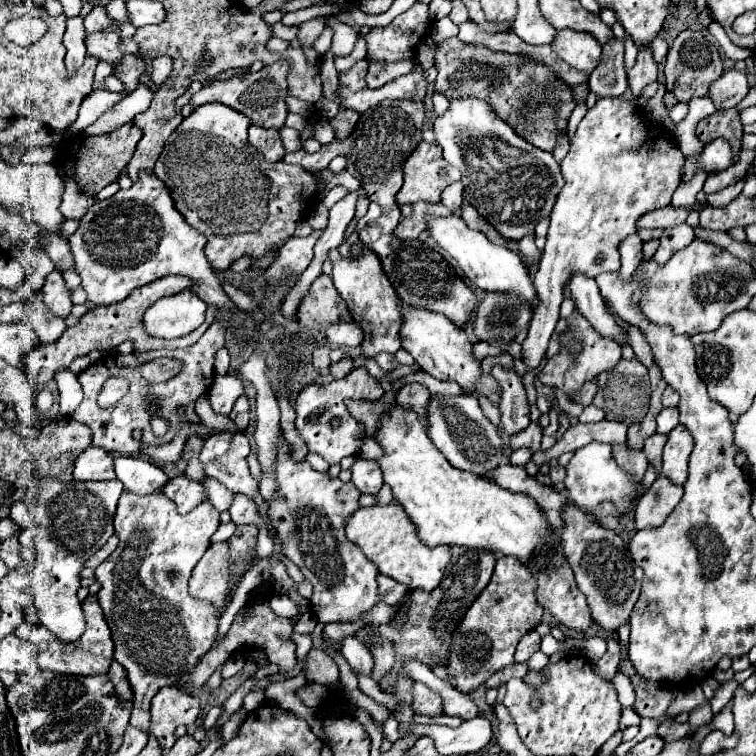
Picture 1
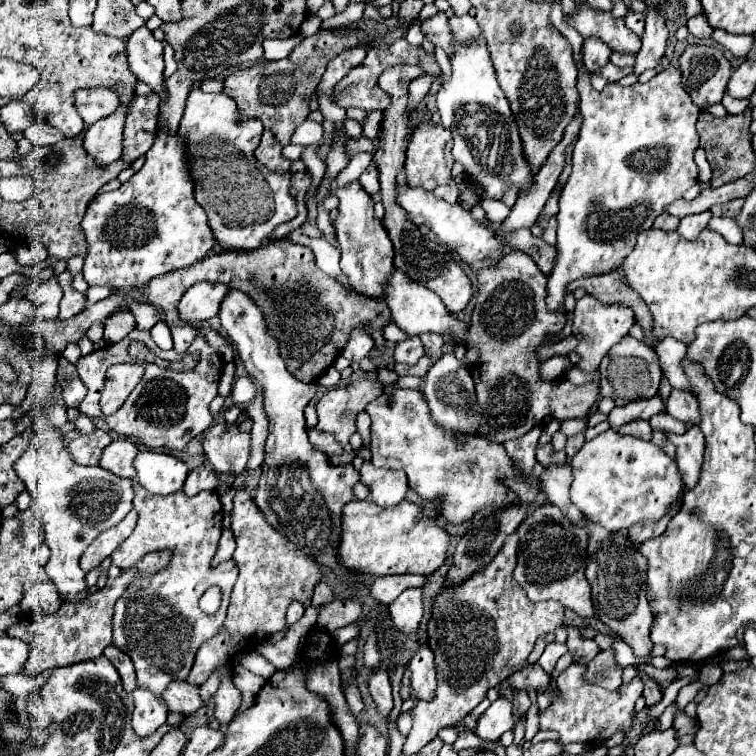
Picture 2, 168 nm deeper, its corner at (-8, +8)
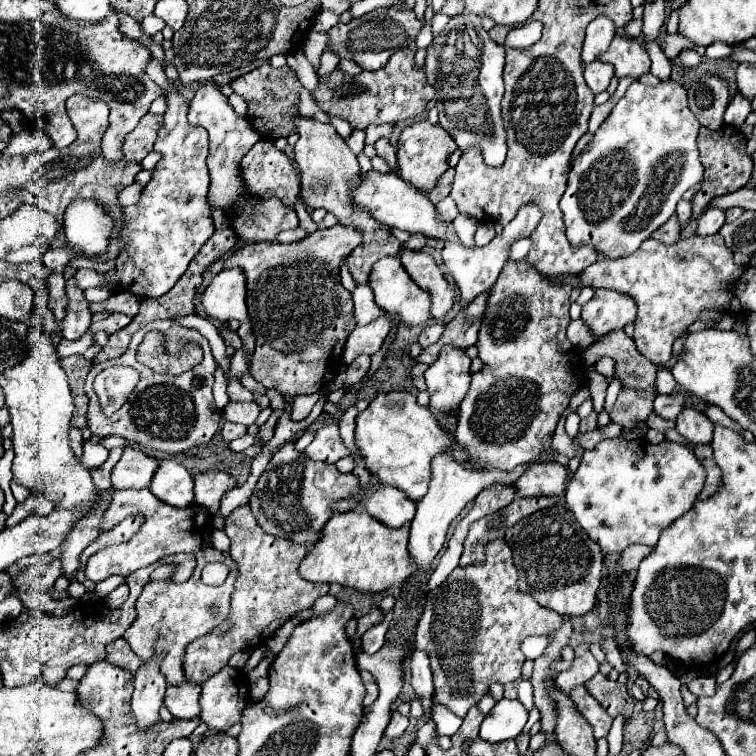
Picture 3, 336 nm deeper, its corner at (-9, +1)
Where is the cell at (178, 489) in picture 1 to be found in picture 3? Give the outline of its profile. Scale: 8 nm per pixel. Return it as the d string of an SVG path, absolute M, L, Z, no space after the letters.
M207 470L195 476L195 504L203 506L211 516L219 510L221 496L235 488L237 480L229 472L221 470Z

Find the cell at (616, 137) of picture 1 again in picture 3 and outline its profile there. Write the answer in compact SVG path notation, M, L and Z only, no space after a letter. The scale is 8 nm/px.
M633 82L627 94L615 104L611 116L595 132L593 140L573 160L569 170L567 190L561 198L561 210L565 214L567 238L571 244L589 242L599 254L607 258L621 258L635 252L653 230L665 224L675 212L681 196L701 182L703 166L697 152L697 132L701 124L687 106L687 90L675 82L661 82L657 86L645 86Z

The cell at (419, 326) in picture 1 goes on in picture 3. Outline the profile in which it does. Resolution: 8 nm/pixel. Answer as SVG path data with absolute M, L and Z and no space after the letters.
M385 256L385 258L377 260L369 274L369 286L375 294L377 306L381 306L389 314L397 314L401 318L399 320L401 324L417 326L431 318L429 316L429 296L425 296L425 292L421 292L417 288L417 284L413 284L411 276L405 272L403 264L399 262L399 256Z

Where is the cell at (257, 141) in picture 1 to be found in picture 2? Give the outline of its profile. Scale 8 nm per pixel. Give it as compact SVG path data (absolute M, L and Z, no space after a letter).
M268 129L264 131L262 141L256 149L256 159L260 159L272 171L288 171L290 169L290 161L282 155L282 145L276 141L274 133Z

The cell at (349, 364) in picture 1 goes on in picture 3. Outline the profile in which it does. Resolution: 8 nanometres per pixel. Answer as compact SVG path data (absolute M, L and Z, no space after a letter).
M385 316L377 318L375 322L367 324L367 326L355 328L349 334L347 344L343 348L343 360L345 360L345 364L351 364L351 360L355 360L359 354L373 356L381 348L381 344L385 342L389 330L391 330L391 320L385 318Z

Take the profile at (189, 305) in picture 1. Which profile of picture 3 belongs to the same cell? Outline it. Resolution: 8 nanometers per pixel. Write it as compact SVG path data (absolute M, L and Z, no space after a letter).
M227 268L227 270L221 270L203 292L203 308L211 320L221 320L221 322L239 320L240 327L237 333L243 347L251 354L255 349L255 337L247 304L245 304L245 296L247 296L247 278L243 270Z

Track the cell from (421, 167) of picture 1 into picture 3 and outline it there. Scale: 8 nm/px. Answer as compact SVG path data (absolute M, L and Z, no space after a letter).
M419 120L419 122L407 126L401 132L399 146L397 146L397 162L399 162L401 178L405 182L413 184L421 192L433 188L433 184L437 182L437 178L449 168L447 156L451 156L455 150L457 150L455 140L439 124L431 124L429 120Z

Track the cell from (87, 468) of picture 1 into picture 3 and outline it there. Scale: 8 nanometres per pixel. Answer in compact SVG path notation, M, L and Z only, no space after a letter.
M127 446L123 450L121 460L113 468L111 480L113 480L113 490L125 490L125 488L149 488L155 470L159 468L159 458L147 456L141 450L135 450Z

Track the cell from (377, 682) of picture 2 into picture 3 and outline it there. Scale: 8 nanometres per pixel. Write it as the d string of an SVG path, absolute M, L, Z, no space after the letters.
M393 714L389 726L385 728L385 736L387 736L389 740L397 740L397 738L405 732L407 726L409 726L409 718L405 718L405 716L401 716L401 714Z

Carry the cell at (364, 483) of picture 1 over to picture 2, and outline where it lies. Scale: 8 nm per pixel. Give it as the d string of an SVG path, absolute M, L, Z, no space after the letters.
M364 461L360 473L362 473L360 481L370 489L370 501L384 507L404 501L406 491L408 491L408 481L404 473L378 469L370 461Z

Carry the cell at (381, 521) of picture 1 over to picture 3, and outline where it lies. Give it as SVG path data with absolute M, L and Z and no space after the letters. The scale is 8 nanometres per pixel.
M351 510L343 514L333 514L325 524L321 538L307 552L299 564L299 574L309 582L337 582L361 592L383 592L391 584L401 586L413 572L415 566L407 552L409 526L389 528L367 512Z

